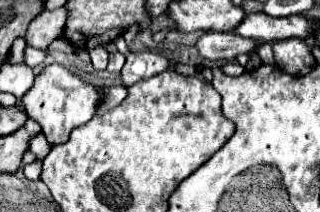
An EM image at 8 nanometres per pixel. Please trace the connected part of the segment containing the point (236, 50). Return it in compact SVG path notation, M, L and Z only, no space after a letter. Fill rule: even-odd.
M206 32L204 36L198 38L196 50L202 58L208 58L212 62L218 60L234 60L240 54L254 52L258 42L250 38L242 38L234 32Z

